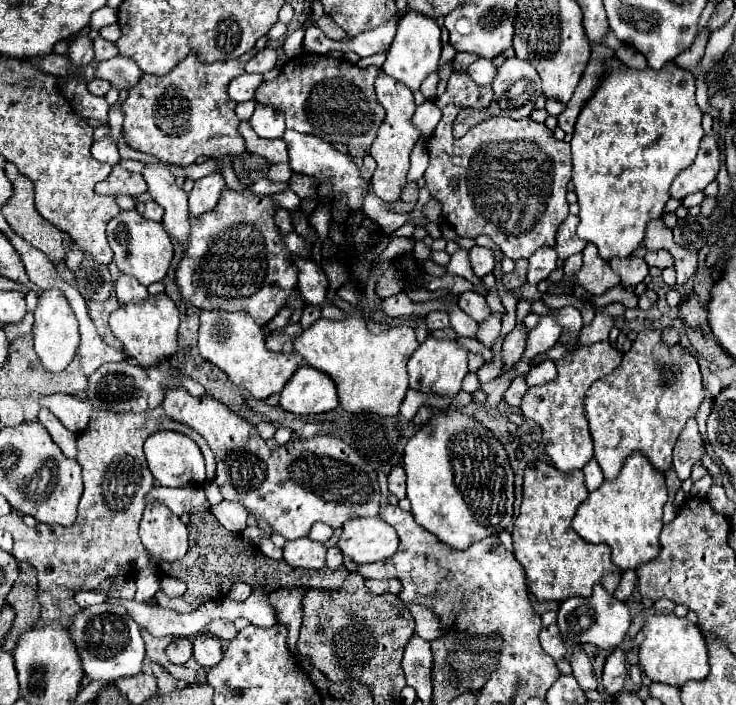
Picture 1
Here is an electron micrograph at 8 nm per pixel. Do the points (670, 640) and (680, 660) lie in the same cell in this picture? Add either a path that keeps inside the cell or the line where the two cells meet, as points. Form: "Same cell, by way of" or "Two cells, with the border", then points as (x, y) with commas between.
Same cell, by way of (681, 653)

